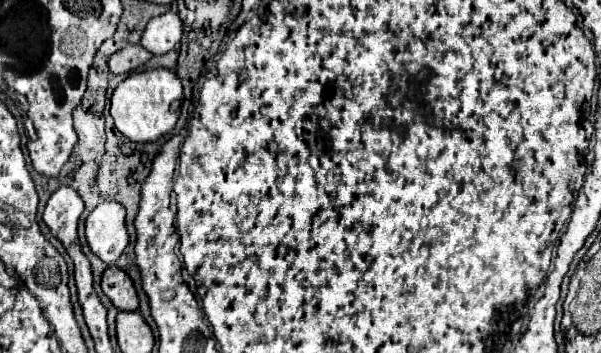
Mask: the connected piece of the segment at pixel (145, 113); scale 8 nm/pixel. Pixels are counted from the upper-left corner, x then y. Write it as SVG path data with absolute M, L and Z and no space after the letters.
M156 68L140 74L130 74L118 84L112 96L110 114L116 128L132 142L156 142L168 134L178 122L178 110L182 106L182 84L172 70Z

